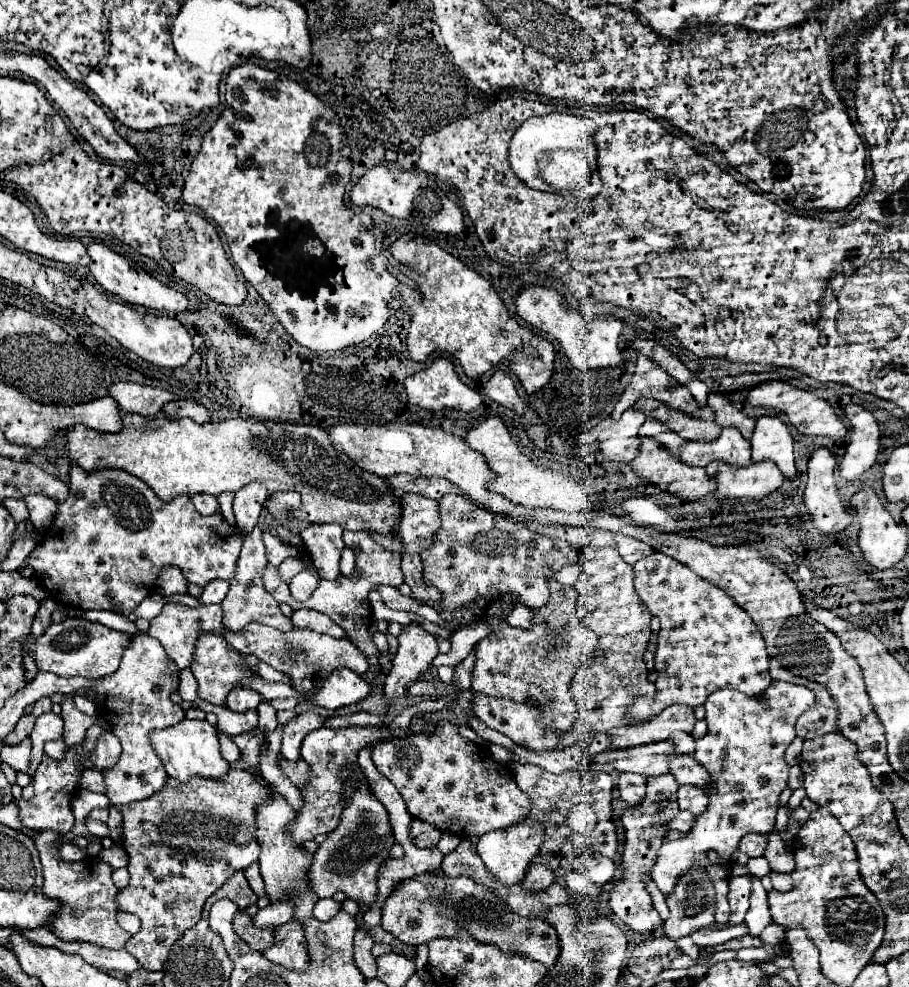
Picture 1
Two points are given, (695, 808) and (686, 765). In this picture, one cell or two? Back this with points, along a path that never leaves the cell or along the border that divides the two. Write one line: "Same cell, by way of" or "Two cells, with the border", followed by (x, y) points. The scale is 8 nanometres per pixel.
Two cells, with the border (679, 785), (692, 784), (694, 787), (699, 787), (705, 790)

